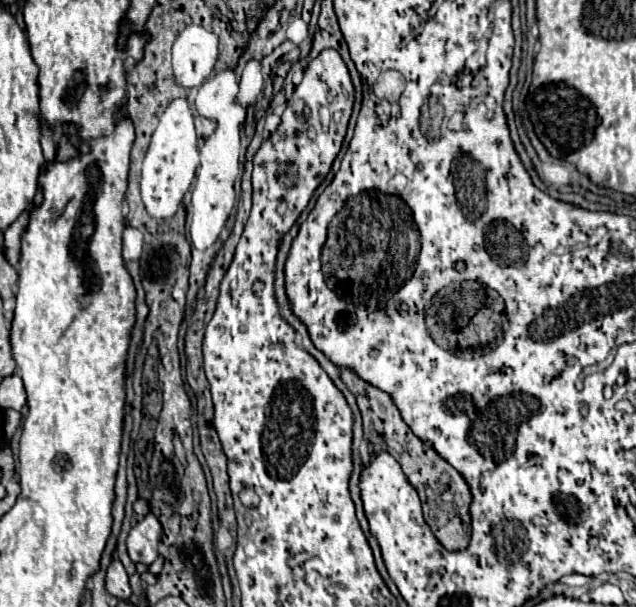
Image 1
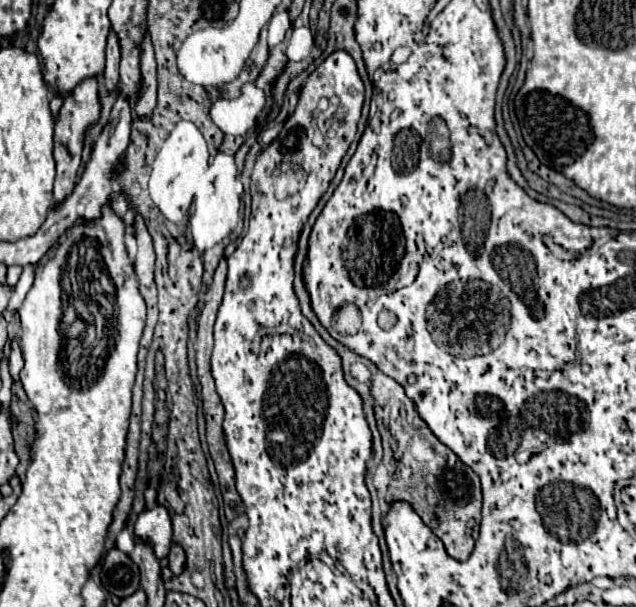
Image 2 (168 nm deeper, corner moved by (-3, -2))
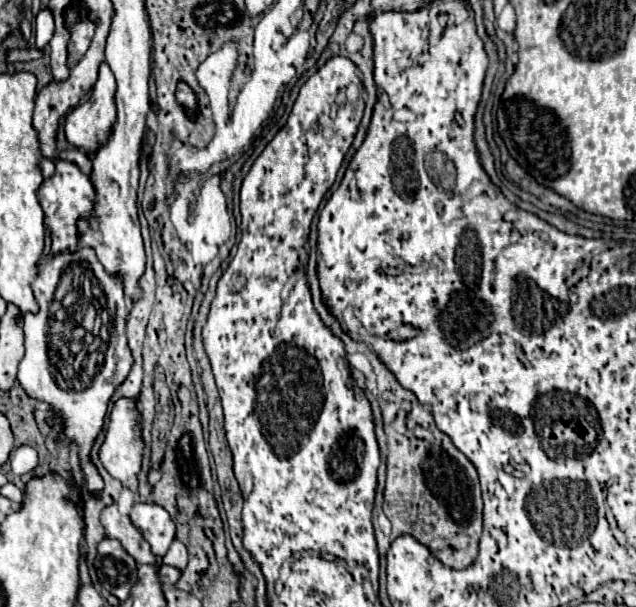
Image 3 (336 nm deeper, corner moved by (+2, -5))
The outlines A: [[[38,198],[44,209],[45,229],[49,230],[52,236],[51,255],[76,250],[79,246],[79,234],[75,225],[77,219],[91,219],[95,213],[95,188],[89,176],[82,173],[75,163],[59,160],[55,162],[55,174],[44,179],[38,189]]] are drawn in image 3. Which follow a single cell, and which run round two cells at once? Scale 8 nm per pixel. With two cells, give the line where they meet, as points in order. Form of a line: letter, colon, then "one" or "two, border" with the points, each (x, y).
A: one

